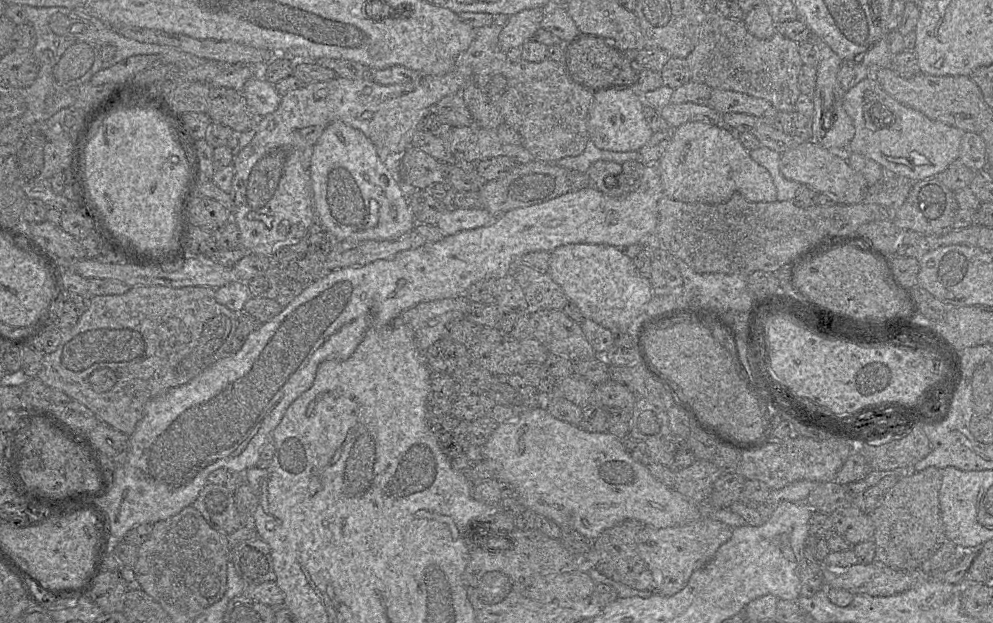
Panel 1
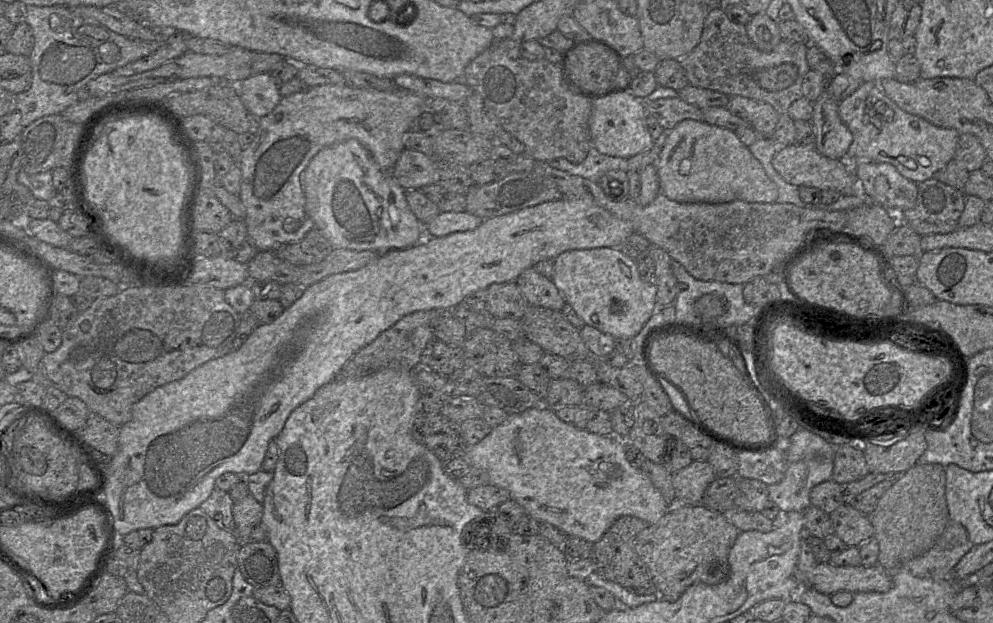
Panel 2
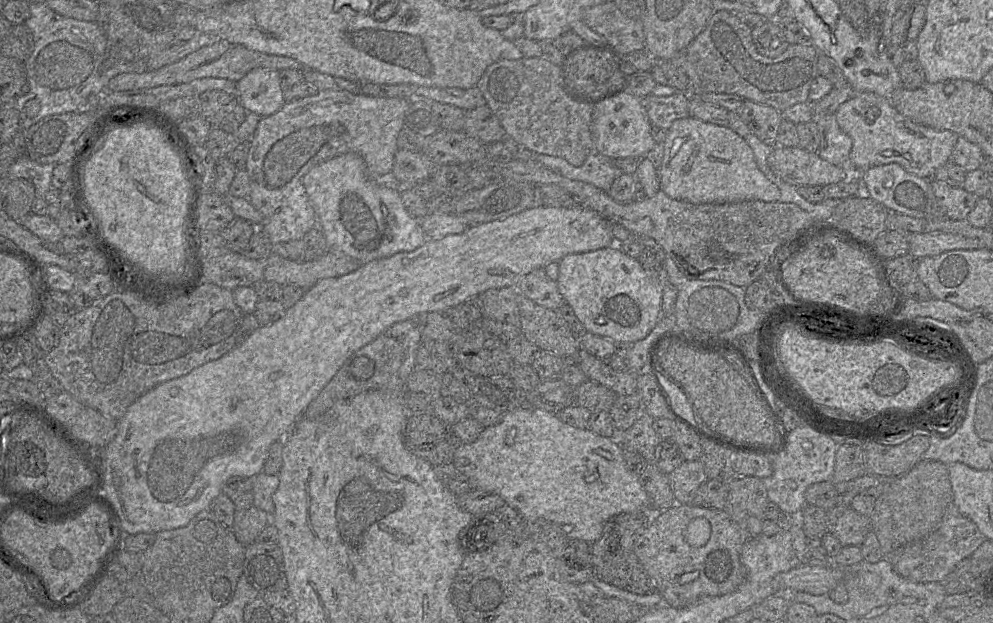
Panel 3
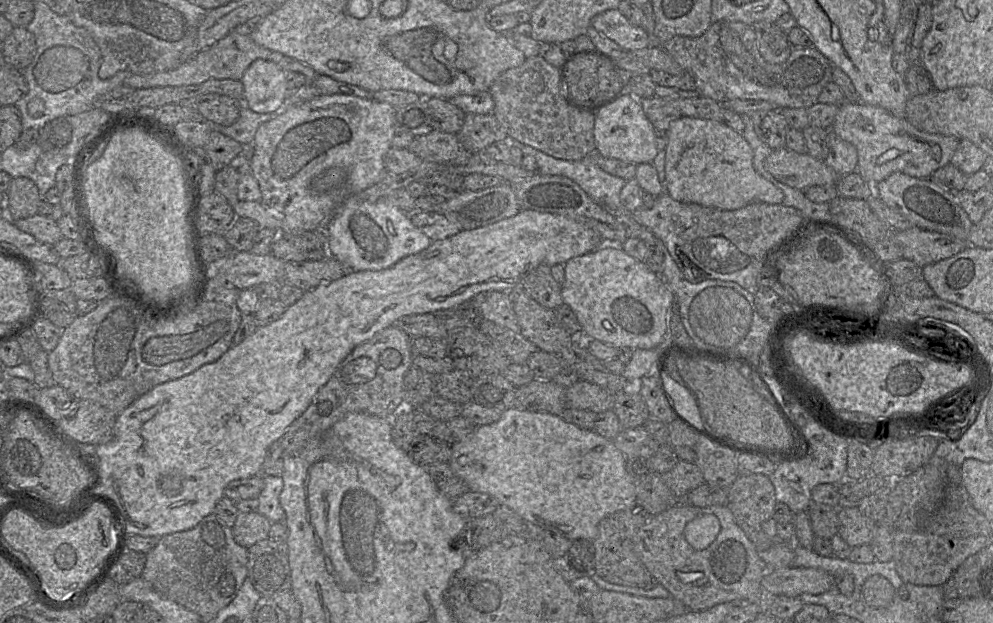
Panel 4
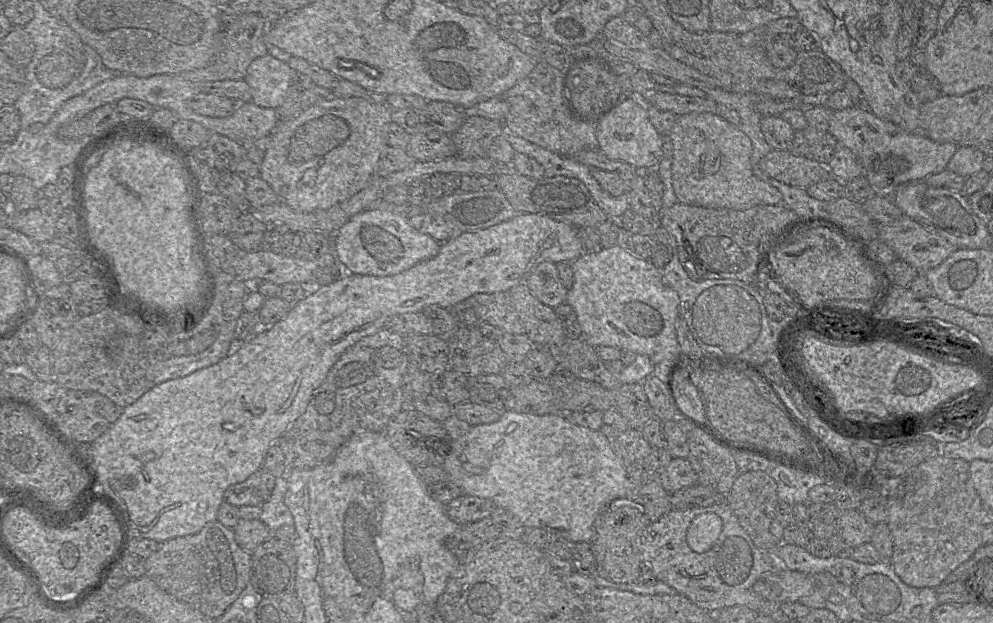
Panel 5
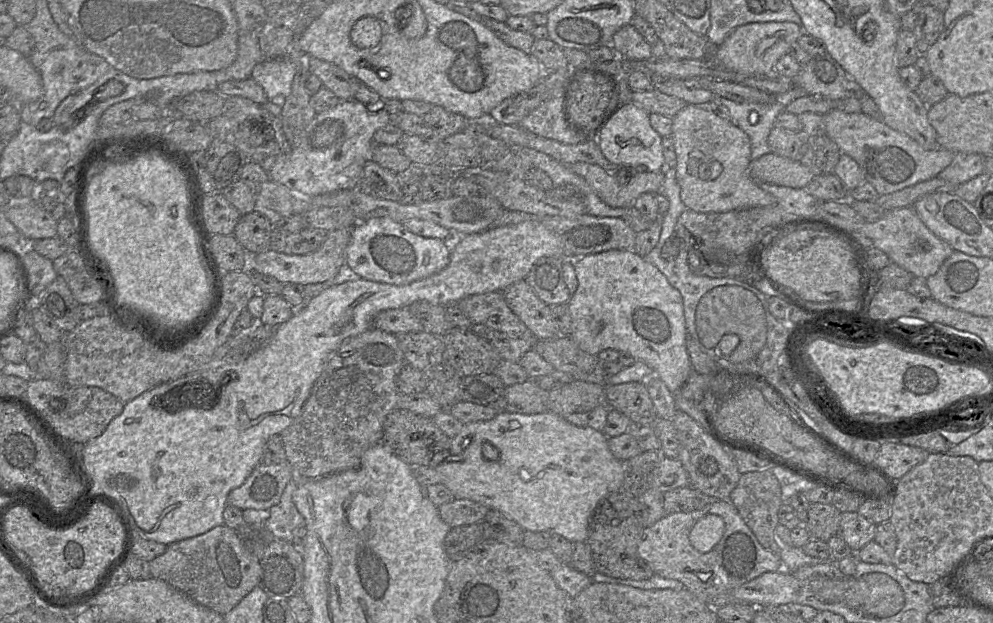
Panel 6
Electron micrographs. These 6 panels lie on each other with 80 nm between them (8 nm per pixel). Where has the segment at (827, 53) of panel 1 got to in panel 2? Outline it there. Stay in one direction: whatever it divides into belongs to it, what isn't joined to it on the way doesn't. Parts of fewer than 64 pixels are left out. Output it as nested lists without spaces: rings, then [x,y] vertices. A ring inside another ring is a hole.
[[[827,87],[813,102],[812,125],[816,135],[814,147],[826,157],[846,159],[852,133],[839,116],[838,104]]]

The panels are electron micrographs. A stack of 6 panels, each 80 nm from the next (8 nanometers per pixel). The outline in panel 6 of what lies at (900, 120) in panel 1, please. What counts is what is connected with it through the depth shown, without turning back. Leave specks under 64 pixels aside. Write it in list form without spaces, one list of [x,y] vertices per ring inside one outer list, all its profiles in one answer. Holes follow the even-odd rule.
[[[835,108],[824,115],[824,122],[826,135],[837,144],[842,154],[850,156],[859,164],[865,181],[876,189],[878,195],[894,193],[937,177],[952,162],[955,154],[942,147],[925,149],[906,134],[862,112],[845,113]]]

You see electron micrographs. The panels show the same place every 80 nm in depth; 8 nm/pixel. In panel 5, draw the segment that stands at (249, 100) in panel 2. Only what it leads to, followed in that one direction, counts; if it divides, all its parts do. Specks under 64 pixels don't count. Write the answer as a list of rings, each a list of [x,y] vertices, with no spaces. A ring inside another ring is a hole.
[[[271,54],[255,58],[244,80],[251,89],[251,102],[264,108],[279,108],[293,83],[295,72],[288,63]]]

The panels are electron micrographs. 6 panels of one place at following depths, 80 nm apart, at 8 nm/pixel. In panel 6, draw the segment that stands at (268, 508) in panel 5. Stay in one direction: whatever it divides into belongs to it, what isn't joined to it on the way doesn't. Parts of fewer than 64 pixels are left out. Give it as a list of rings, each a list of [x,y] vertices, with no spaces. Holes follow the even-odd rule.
[[[294,475],[285,487],[278,504],[269,509],[270,516],[265,522],[265,529],[275,539],[292,542],[292,531],[304,526],[304,519],[293,503],[292,496],[298,483],[302,481]]]

